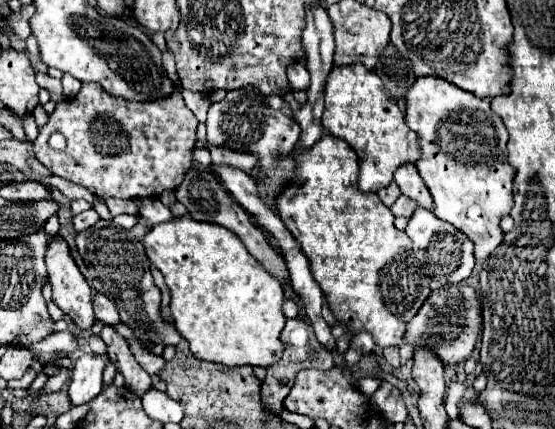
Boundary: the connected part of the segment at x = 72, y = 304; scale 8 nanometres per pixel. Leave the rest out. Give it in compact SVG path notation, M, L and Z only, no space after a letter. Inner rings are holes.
M59 234L57 236L49 236L45 262L47 262L47 272L49 272L49 284L53 288L53 302L65 314L69 314L75 320L79 330L87 330L95 322L95 314L93 314L93 306L91 306L91 286L87 284L85 276L79 272L79 266L75 264L67 242Z

